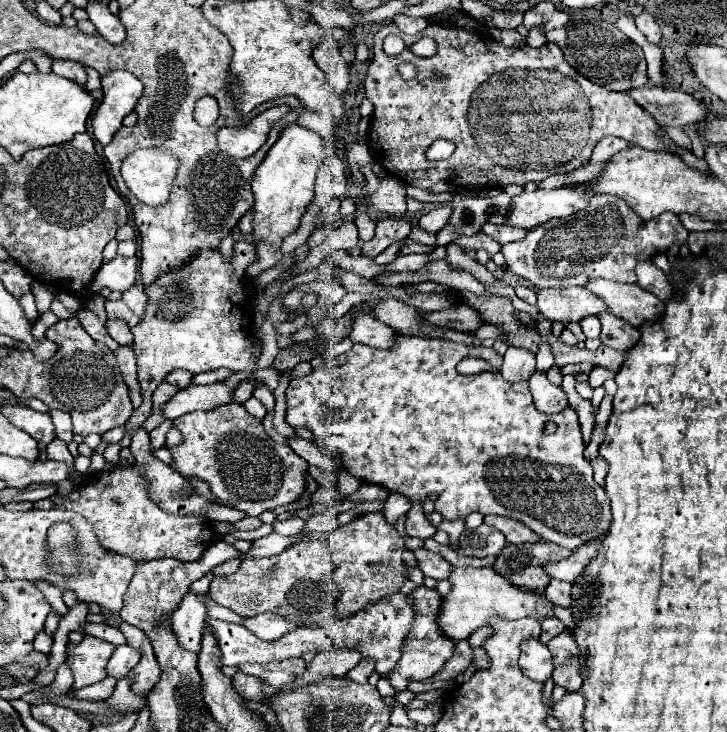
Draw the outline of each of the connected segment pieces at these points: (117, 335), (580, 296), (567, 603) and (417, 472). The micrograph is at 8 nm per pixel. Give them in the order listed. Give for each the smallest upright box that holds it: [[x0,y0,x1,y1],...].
[[107,320,133,346],[537,288,609,326],[545,578,571,608],[287,336,611,550]]

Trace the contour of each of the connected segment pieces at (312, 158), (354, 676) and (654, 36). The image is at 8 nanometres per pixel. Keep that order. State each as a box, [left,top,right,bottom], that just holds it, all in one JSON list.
[[251,124,325,246],[345,660,375,684],[635,10,661,46]]

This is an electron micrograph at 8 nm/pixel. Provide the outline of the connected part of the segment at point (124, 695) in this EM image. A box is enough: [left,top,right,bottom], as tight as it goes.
[107,678,146,713]

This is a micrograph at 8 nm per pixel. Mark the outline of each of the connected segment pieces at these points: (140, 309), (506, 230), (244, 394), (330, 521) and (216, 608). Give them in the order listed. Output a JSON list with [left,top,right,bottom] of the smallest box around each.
[[121,282,147,320],[495,226,527,244],[233,380,263,404],[300,506,340,534],[199,594,243,624]]

